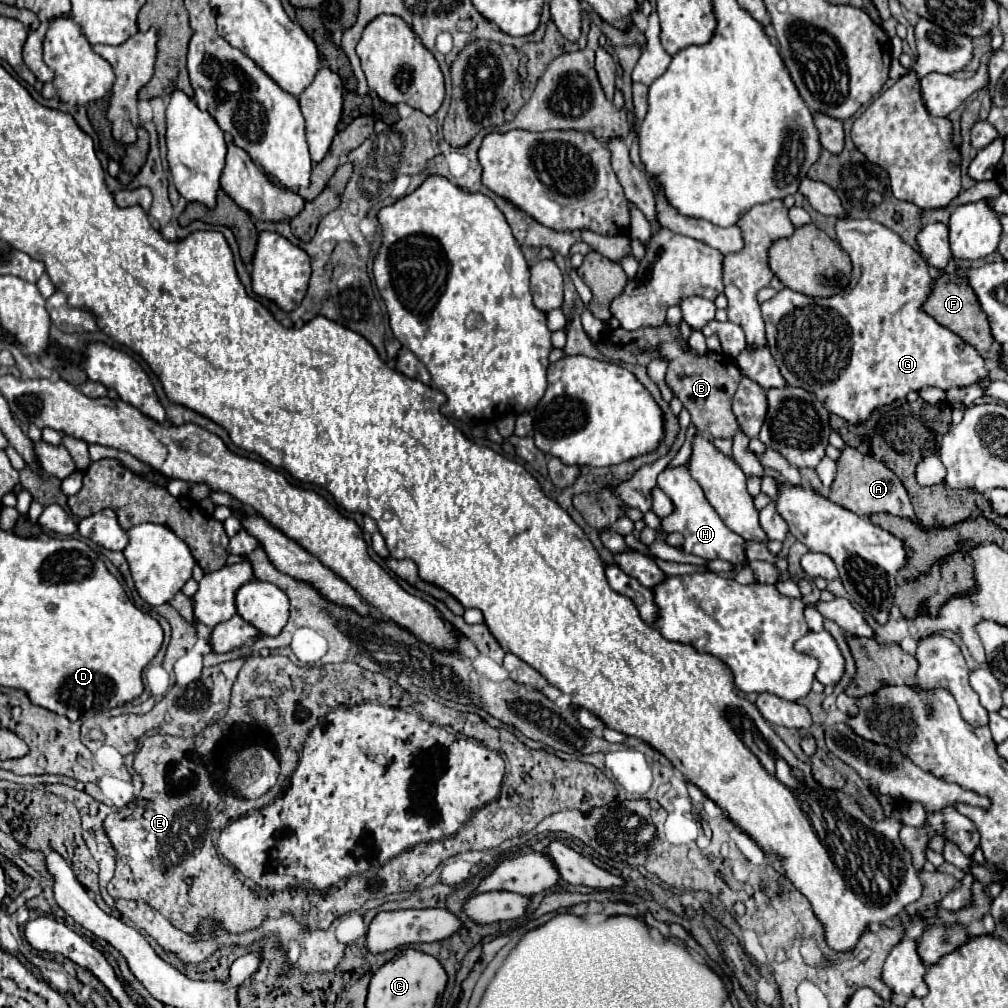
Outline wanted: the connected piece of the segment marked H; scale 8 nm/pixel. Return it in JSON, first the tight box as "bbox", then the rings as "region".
{"bbox":[658,465,746,565],"region":[[[686,465],[666,467],[660,477],[662,477],[662,481],[658,487],[676,503],[676,511],[672,513],[672,519],[662,519],[662,531],[664,533],[682,533],[684,535],[684,545],[682,545],[684,553],[692,553],[692,555],[698,555],[704,559],[724,559],[734,565],[738,565],[738,563],[744,565],[746,563],[744,539],[726,527],[726,523],[720,519],[720,515],[714,511],[714,507],[704,497],[704,491],[698,485],[698,481],[694,481],[690,477],[688,467]]]}

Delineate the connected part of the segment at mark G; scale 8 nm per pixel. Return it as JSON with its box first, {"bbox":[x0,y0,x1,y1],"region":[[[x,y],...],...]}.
{"bbox":[762,219,988,425],"region":[[[842,219],[836,225],[836,235],[840,247],[852,251],[852,279],[842,293],[832,297],[808,297],[784,287],[776,297],[762,303],[766,341],[786,383],[818,395],[830,413],[858,425],[864,423],[876,407],[902,399],[910,391],[920,391],[928,385],[938,389],[968,387],[988,377],[986,361],[972,345],[920,311],[926,295],[930,295],[934,277],[918,251],[906,245],[900,235],[870,219]]]}

